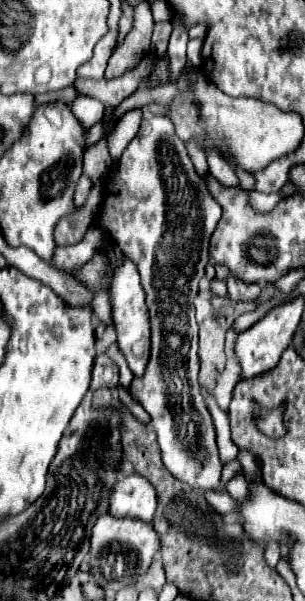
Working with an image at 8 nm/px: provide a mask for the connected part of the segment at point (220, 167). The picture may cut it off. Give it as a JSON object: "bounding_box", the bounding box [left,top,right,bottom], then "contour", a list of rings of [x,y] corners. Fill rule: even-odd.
{"bounding_box":[207,153,239,185],"contour":[[[209,153],[207,155],[209,161],[209,171],[211,175],[223,183],[223,185],[239,185],[239,177],[235,175],[235,171],[225,163],[225,159],[221,159],[217,153]]]}

